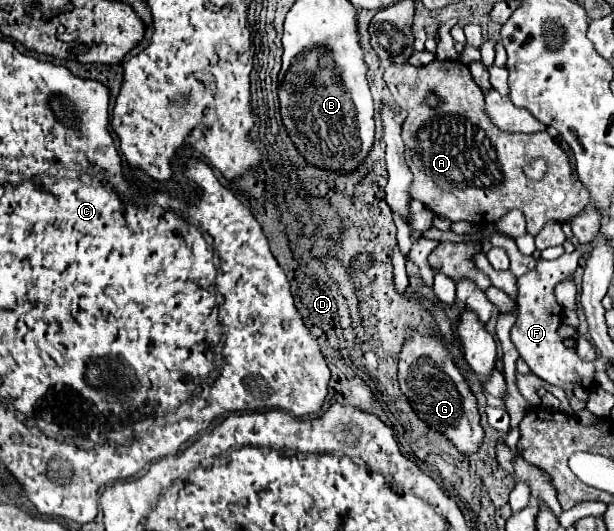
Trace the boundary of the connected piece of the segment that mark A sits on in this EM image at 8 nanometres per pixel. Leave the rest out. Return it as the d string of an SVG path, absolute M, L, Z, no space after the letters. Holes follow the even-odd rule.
M433 60L427 66L411 66L409 62L391 64L385 70L385 82L397 106L407 110L401 136L405 142L405 158L409 170L413 172L413 198L421 200L437 216L449 218L451 222L469 220L477 226L487 226L495 224L505 212L519 208L527 218L527 232L535 236L547 222L565 222L569 216L581 212L581 208L589 204L589 190L573 172L573 166L557 140L553 140L547 132L507 134L489 124L489 118L481 112L483 92L473 82L473 76L463 62ZM427 92L437 92L443 96L443 104L437 110L431 110L425 104ZM535 158L543 158L547 164L547 172L541 180L531 180L523 172L523 166Z

